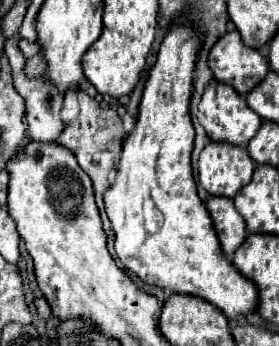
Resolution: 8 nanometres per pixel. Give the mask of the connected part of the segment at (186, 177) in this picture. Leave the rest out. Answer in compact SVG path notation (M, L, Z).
M173 26L163 38L157 52L157 62L151 68L143 90L135 130L123 142L123 152L117 166L117 182L105 192L105 208L115 232L117 258L123 262L127 270L139 276L145 284L159 286L175 294L191 294L203 298L217 306L229 320L239 320L257 312L259 292L257 286L251 280L243 278L243 274L239 274L239 270L235 270L235 266L223 254L211 216L205 210L201 198L197 196L191 170L195 130L189 116L189 100L197 46L199 38L195 30L185 26Z

